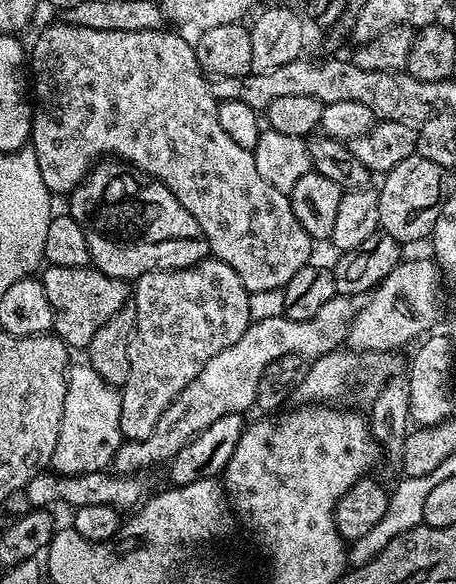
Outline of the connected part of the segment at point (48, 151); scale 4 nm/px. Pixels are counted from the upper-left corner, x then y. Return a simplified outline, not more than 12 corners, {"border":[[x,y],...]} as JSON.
{"border":[[51,25],[30,148],[162,183],[248,293],[313,238],[217,119],[190,40]]}

